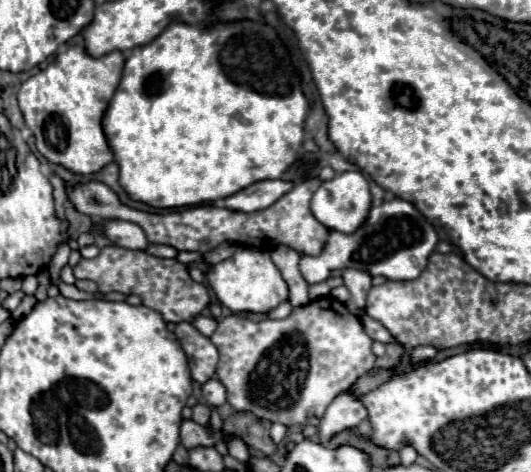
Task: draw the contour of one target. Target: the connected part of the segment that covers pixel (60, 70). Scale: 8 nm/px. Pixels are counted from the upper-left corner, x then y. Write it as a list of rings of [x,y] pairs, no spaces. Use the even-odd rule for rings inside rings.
[[[70,46],[20,86],[18,106],[36,138],[38,152],[48,162],[64,166],[72,174],[90,176],[114,160],[102,130],[102,114],[120,82],[122,66],[122,52],[114,50],[102,58],[92,58],[82,48]]]

